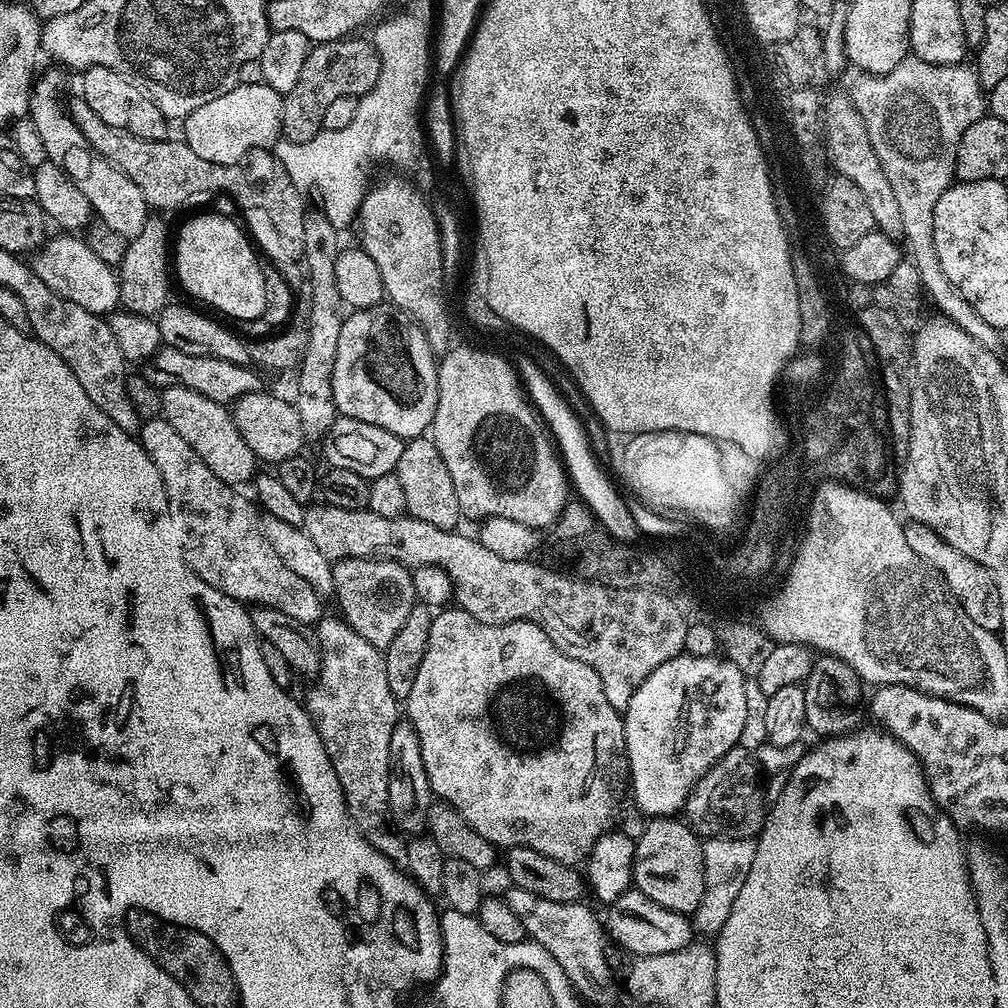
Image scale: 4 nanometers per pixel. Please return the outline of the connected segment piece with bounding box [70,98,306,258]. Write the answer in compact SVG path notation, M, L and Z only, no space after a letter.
M76 98L70 104L70 115L78 130L82 130L88 147L110 166L126 174L126 178L130 178L130 182L134 182L134 186L142 190L142 198L146 198L149 209L180 208L199 192L225 192L226 195L233 196L242 207L253 208L268 219L268 224L272 227L277 242L284 247L286 255L303 257L302 230L306 196L298 190L298 186L294 186L294 182L290 182L290 174L286 174L286 166L282 166L275 151L255 151L238 164L219 165L198 158L183 139L147 140L129 136L114 126L106 126L106 122L102 122L102 118L98 118L98 114L90 110L83 98Z

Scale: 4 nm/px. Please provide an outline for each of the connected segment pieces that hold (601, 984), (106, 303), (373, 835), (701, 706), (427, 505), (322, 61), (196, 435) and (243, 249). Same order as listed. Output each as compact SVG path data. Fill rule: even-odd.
M513 886L508 890L508 893L503 893L502 898L510 906L510 910L518 914L525 933L556 959L577 993L585 1001L593 1000L596 1004L610 999L616 992L616 980L612 977L612 964L608 961L610 937L601 917L599 920L584 902L552 902L530 893L529 890Z
M76 234L56 235L60 236L54 237L53 240L52 237L45 239L44 247L35 253L36 261L31 261L30 266L38 274L38 278L42 278L42 282L46 282L46 286L50 286L50 290L54 290L54 294L58 294L86 310L97 314L111 314L117 311L120 304L120 282L114 268L107 265L106 262L102 262L101 258L94 254L87 239Z
M342 618L328 619L321 619L314 628L316 641L320 643L320 674L313 683L317 684L308 692L306 707L316 721L316 729L326 746L326 754L334 766L334 774L338 774L344 801L356 828L366 838L366 842L374 846L374 850L400 866L404 864L408 846L405 837L394 827L388 811L390 734L394 734L394 726L398 723L398 701L390 692L383 651L370 646L370 642L366 642L366 638L362 638L362 634L355 632Z
M681 654L662 662L662 666L658 666L658 670L654 670L654 674L650 674L650 678L646 678L646 682L642 682L642 686L638 686L638 690L634 690L634 698L630 698L630 706L622 713L624 718L624 745L628 751L630 796L646 817L675 817L683 809L684 803L688 801L688 795L696 789L696 783L728 753L724 748L724 744L732 744L730 741L724 740L724 732L728 732L728 700L736 700L736 684L745 679L746 677L738 667L734 666L732 661L721 658L719 655L690 656Z
M417 438L407 441L402 450L402 458L398 458L395 473L406 494L407 515L439 528L455 529L459 525L456 523L462 520L462 513L458 506L458 494L454 494L450 470L446 470L446 462L442 462L442 454L438 454L438 446L432 439Z
M345 38L342 40L331 40L325 44L309 47L308 57L302 66L302 74L298 74L298 83L294 90L283 93L284 109L281 116L281 130L283 139L290 142L310 142L324 128L322 114L330 107L330 102L343 96L364 96L378 82L380 73L380 56L376 52L376 45L371 39L356 40L360 38Z
M174 386L161 391L162 416L182 434L182 438L190 445L190 450L222 478L222 482L233 486L244 486L244 484L257 475L258 459L250 446L246 444L246 439L239 432L235 424L233 413L225 405L214 402L214 398L205 398L203 394L196 393L195 390L186 390L182 386Z
M196 216L188 220L180 228L180 233L174 236L174 276L180 279L180 284L196 300L209 304L221 312L221 317L232 320L257 320L263 317L266 310L266 282L262 282L260 269L261 257L256 256L250 241L244 237L244 232L232 220L224 216Z

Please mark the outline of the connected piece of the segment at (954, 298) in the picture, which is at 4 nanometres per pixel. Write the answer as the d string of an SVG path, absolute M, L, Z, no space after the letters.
M909 55L908 59L903 60L903 62L901 62L901 64L899 64L898 66L894 66L894 70L890 70L886 74L882 74L881 76L870 76L867 74L861 75L859 77L861 80L857 82L856 89L854 90L851 89L850 95L852 98L852 103L855 104L856 109L858 110L858 114L862 114L862 122L866 122L866 134L870 138L870 143L872 143L874 146L874 154L878 154L878 162L882 166L882 170L886 170L886 178L890 178L890 186L892 189L894 189L894 195L896 195L898 198L898 207L900 207L902 210L902 226L904 227L903 239L905 241L908 240L908 250L906 246L906 252L907 255L910 257L910 259L912 259L912 261L914 262L914 266L918 266L918 274L921 275L922 277L923 291L926 293L926 296L928 292L929 298L932 299L934 303L936 303L937 308L940 310L939 315L941 317L952 320L955 324L958 325L959 328L961 328L962 330L966 330L966 334L970 334L970 338L974 338L974 342L978 342L982 346L986 346L986 350L999 353L1001 351L1000 349L1000 336L1002 336L1001 329L995 328L994 326L990 326L990 322L986 322L985 320L983 320L983 318L979 316L978 310L974 310L974 306L970 306L970 302L966 302L966 298L962 298L962 294L958 294L958 290L956 289L956 287L952 285L952 283L950 282L950 278L946 278L946 273L944 273L944 271L942 270L942 262L938 262L938 250L934 250L934 206L938 206L938 198L942 198L942 194L946 194L946 190L952 187L954 183L954 177L956 174L956 155L958 154L958 142L962 142L962 134L966 134L966 129L969 128L970 126L974 126L974 122L978 122L986 114L985 89L981 88L980 84L966 84L968 76L964 78L964 74L966 74L966 70L956 70L956 64L954 64L954 70L942 70L942 64L931 64L930 62L926 62L925 60L920 60L914 55Z

